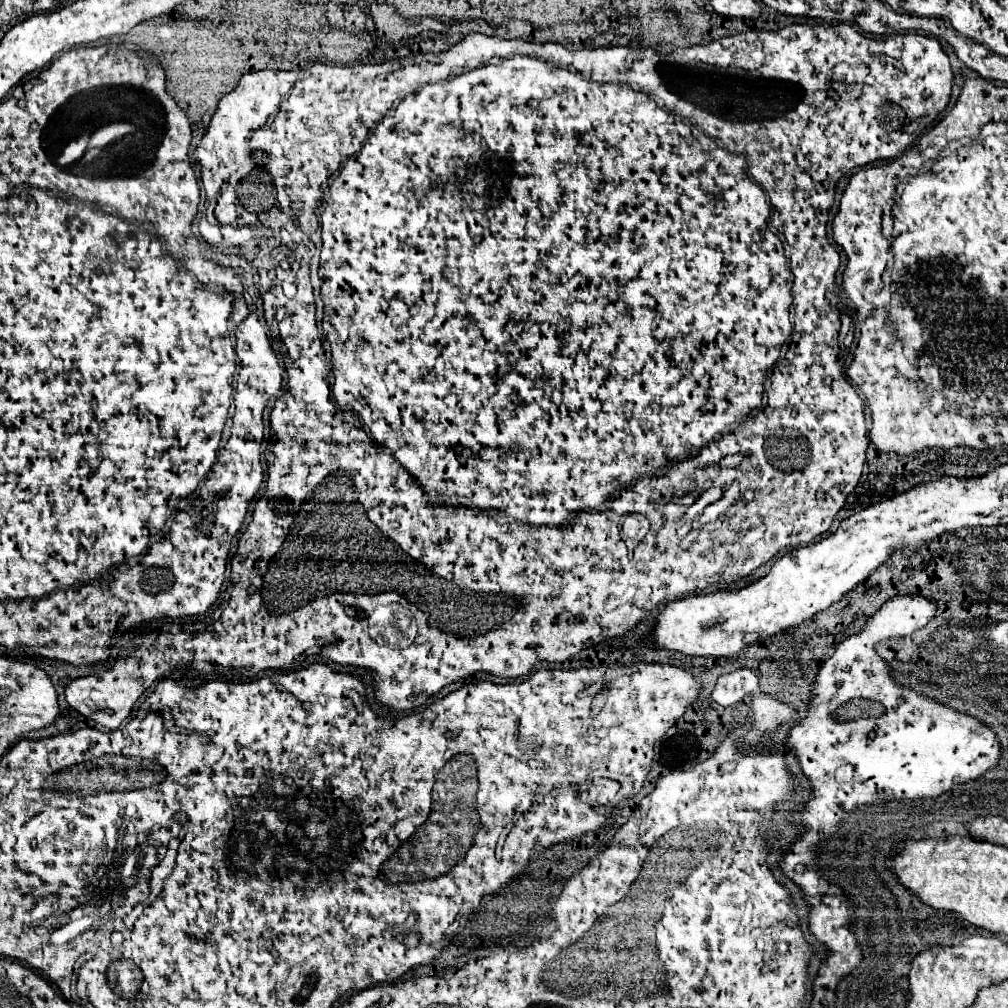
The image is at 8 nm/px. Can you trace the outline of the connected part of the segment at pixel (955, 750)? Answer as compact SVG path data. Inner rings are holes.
M894 596L892 600L884 603L873 616L871 616L860 634L844 640L832 658L828 658L814 682L814 696L810 696L810 706L806 718L792 724L788 730L784 746L788 752L796 756L804 776L810 780L812 798L806 806L796 808L790 814L788 822L792 826L804 828L800 840L794 842L790 848L784 850L784 858L778 862L782 872L802 872L802 862L808 852L818 846L822 838L830 834L830 808L856 808L864 804L882 804L890 800L902 798L922 798L926 796L922 788L926 782L922 778L940 778L936 782L936 792L942 794L956 784L962 784L970 778L978 778L990 768L998 766L1000 758L1000 742L996 740L994 732L986 728L982 722L958 714L952 708L940 706L926 696L920 696L913 690L906 690L894 682L890 670L886 670L886 662L876 654L873 643L890 636L908 636L918 628L924 628L936 614L936 602L922 598L922 596ZM842 764L854 764L856 774L850 782L836 782L834 770Z

